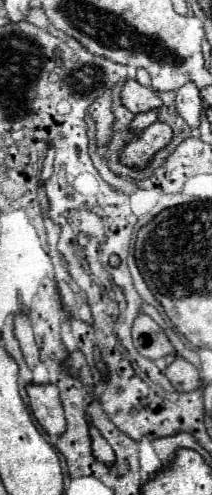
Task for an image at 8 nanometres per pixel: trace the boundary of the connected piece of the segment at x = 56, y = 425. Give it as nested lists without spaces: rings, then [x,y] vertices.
[[[26,385],[30,409],[36,417],[36,421],[42,425],[42,429],[58,437],[66,429],[66,419],[60,403],[60,393],[56,385]]]

